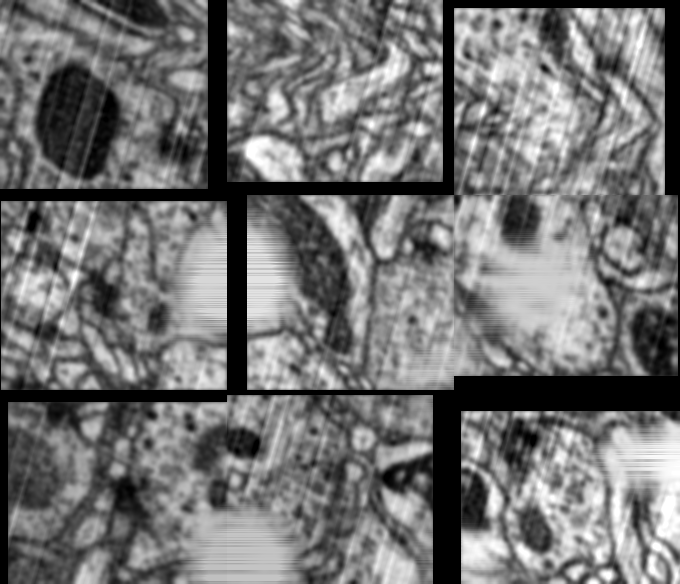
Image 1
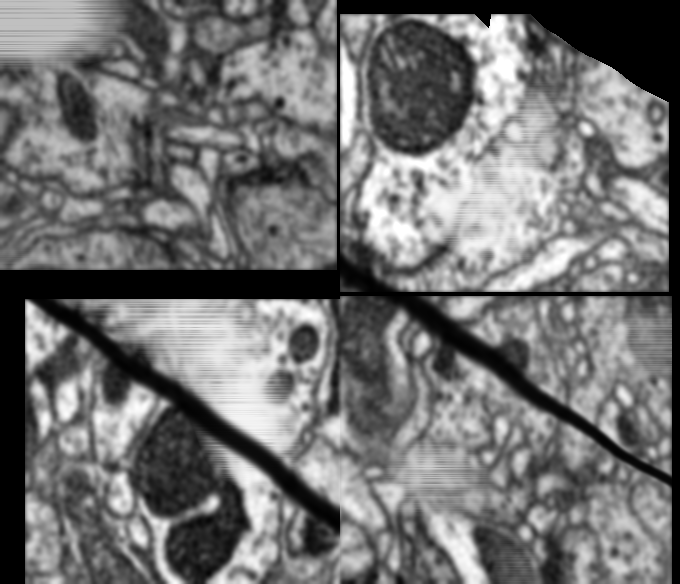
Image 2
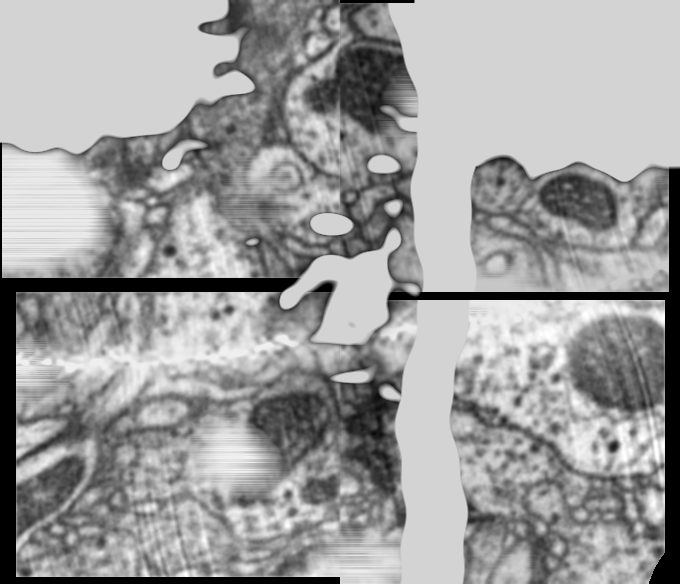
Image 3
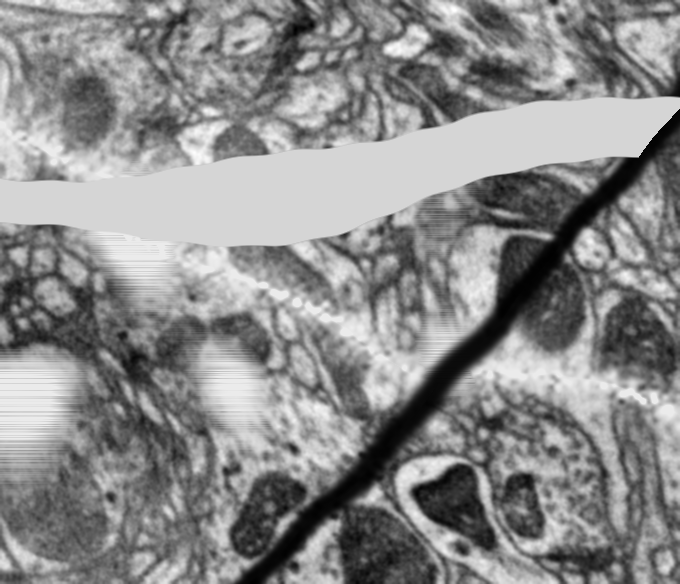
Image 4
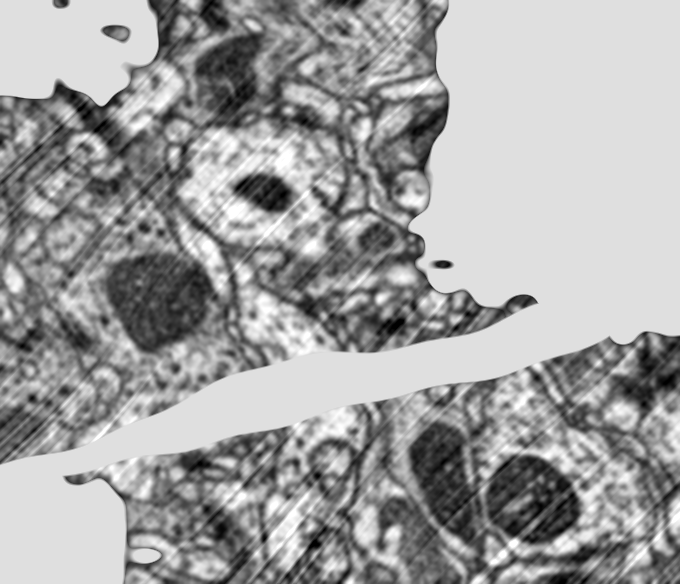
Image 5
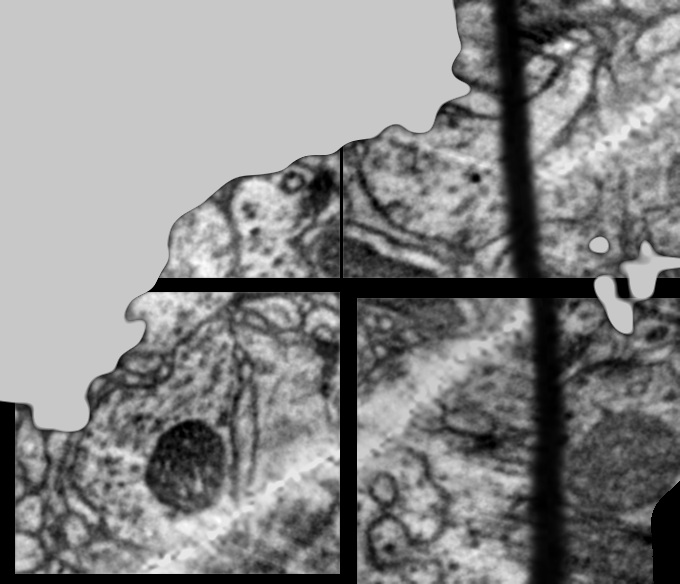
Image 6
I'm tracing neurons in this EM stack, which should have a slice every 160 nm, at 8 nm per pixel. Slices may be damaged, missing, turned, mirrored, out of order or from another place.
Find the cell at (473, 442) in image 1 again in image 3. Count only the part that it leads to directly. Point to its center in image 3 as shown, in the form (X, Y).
(405, 255)

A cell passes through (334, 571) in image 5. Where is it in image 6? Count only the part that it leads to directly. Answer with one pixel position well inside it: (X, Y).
(479, 485)

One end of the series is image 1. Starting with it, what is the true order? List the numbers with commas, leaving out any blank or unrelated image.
1, 4, 2, 3, 6, 5

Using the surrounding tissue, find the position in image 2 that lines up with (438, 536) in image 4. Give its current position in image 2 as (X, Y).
(352, 80)

